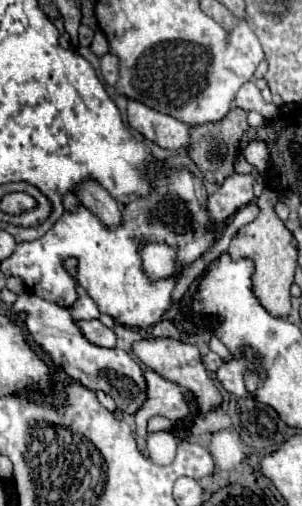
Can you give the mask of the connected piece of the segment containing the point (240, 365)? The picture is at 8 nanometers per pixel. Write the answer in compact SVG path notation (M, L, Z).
M248 348L244 352L244 358L234 358L230 364L222 364L222 368L218 370L218 382L222 384L222 388L230 394L236 396L248 396L246 388L244 388L244 380L242 380L242 372L246 368L256 366L256 362L252 360L252 350Z

